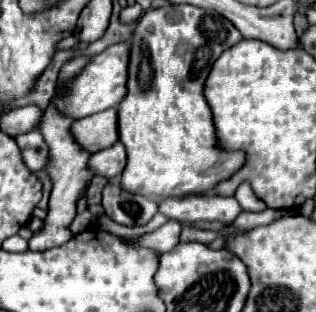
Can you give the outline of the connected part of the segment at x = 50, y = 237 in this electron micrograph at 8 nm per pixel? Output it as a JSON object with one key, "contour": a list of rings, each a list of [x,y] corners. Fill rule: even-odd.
{"contour":[[[51,101],[49,107],[45,109],[43,121],[39,125],[39,131],[45,137],[45,143],[49,145],[51,155],[53,155],[49,161],[49,167],[47,167],[47,173],[53,179],[53,191],[49,197],[49,209],[47,209],[47,217],[43,221],[43,227],[39,231],[35,231],[33,237],[29,239],[29,251],[45,251],[51,247],[59,247],[73,237],[67,227],[75,217],[75,207],[77,207],[79,197],[85,193],[85,189],[89,187],[89,181],[93,177],[93,171],[89,169],[89,163],[87,163],[91,153],[85,151],[75,141],[75,137],[71,135],[71,123],[73,123],[73,119],[65,117]]]}

